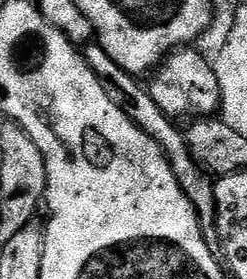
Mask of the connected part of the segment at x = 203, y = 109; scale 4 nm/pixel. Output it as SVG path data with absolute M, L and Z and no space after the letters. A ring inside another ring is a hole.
M195 46L181 47L168 54L167 59L151 72L146 86L150 97L154 97L158 109L173 121L195 121L213 118L221 110L218 73L213 60L204 59ZM152 79L152 80L151 80Z

